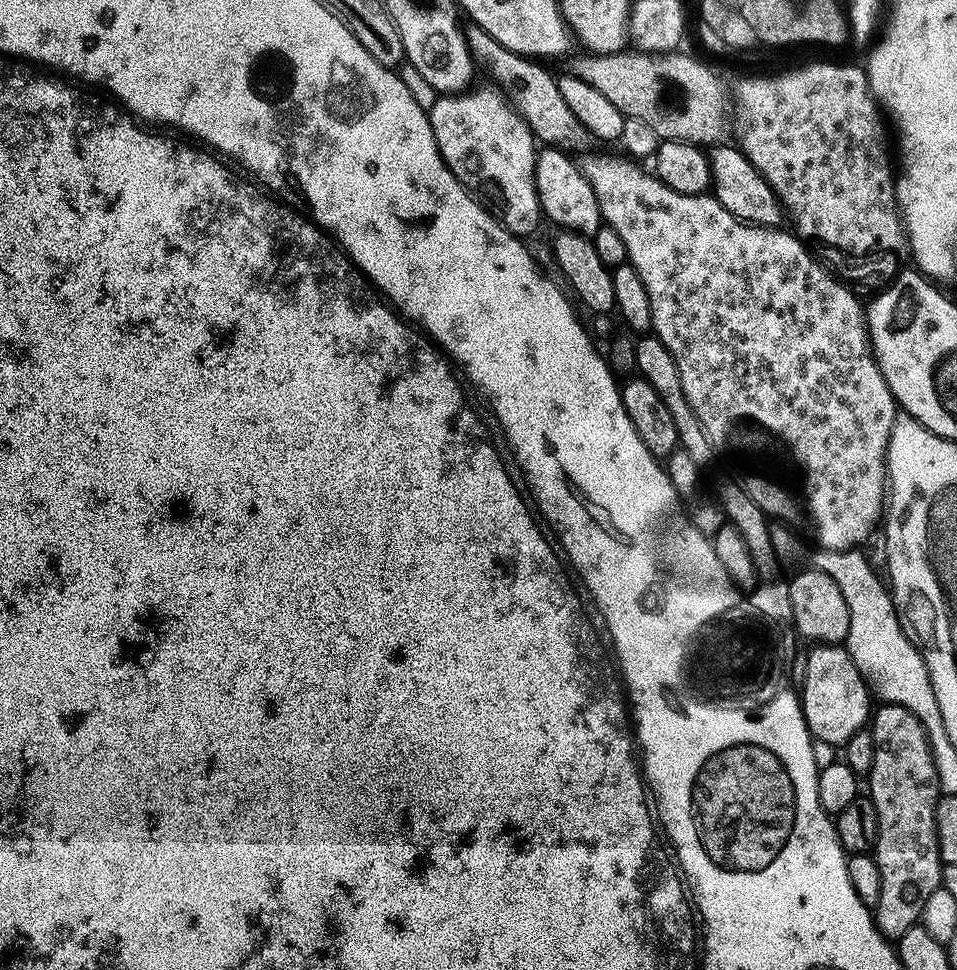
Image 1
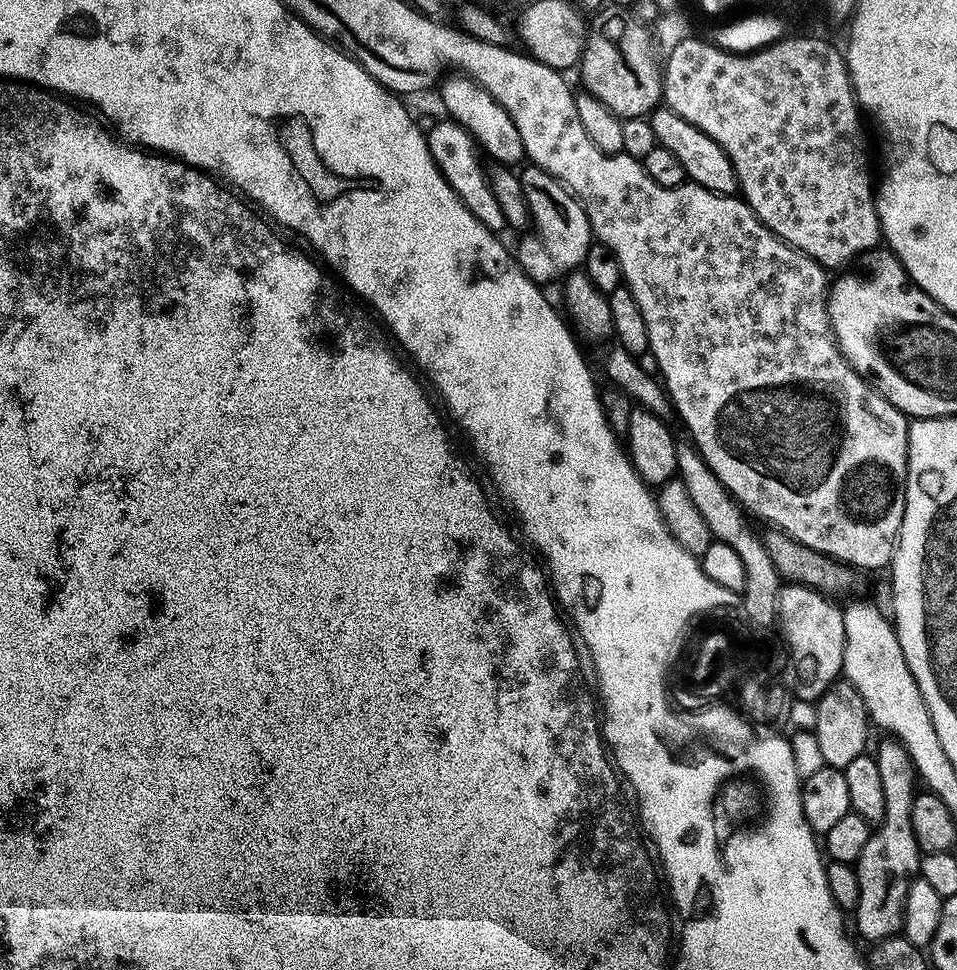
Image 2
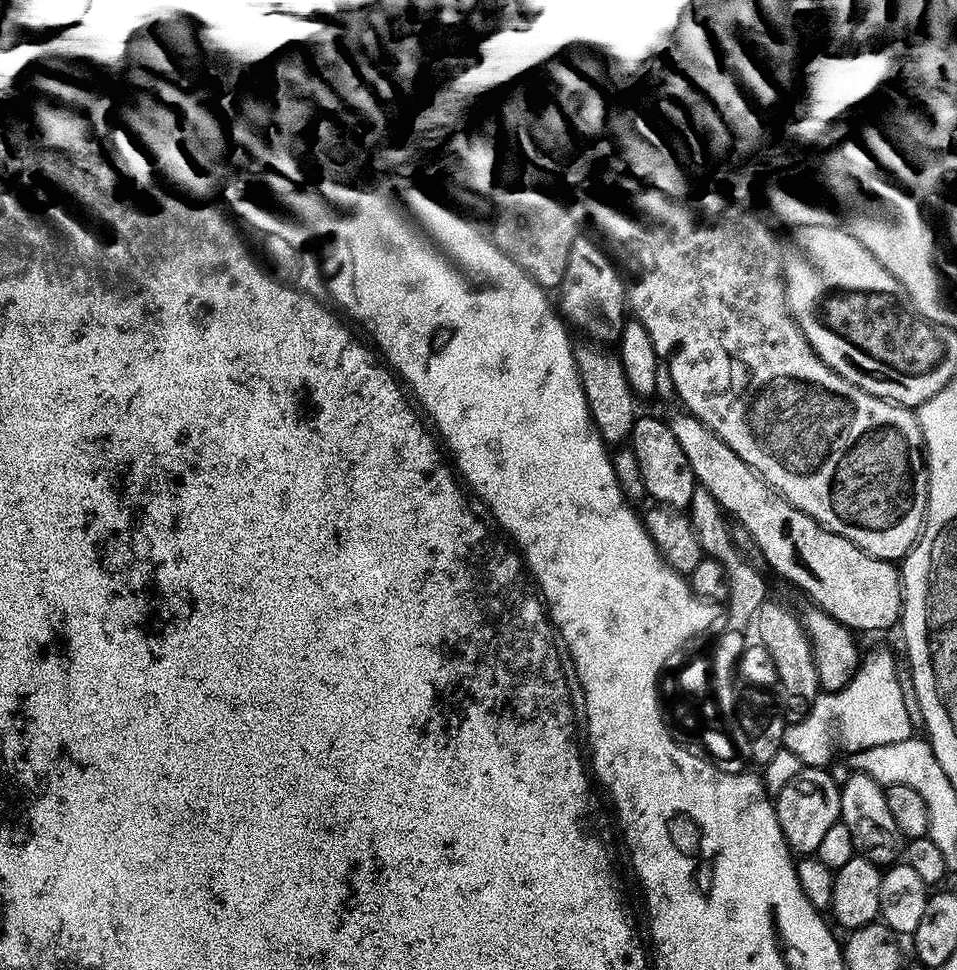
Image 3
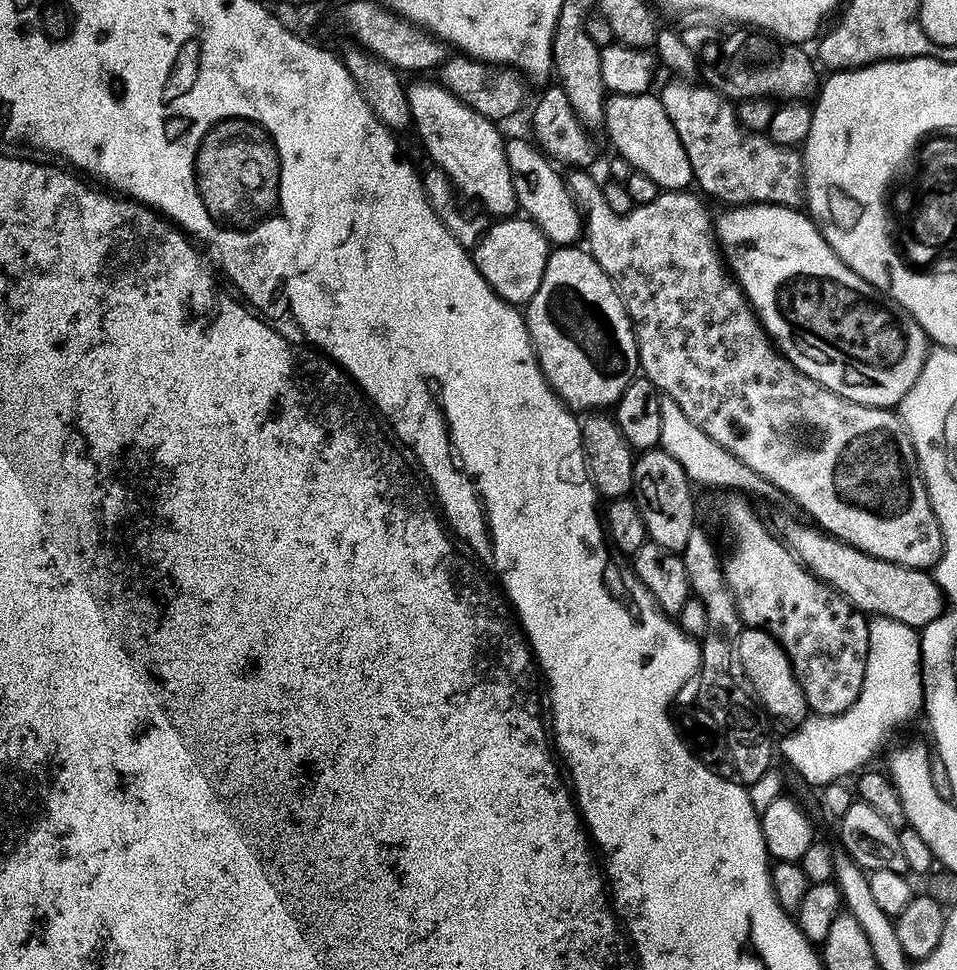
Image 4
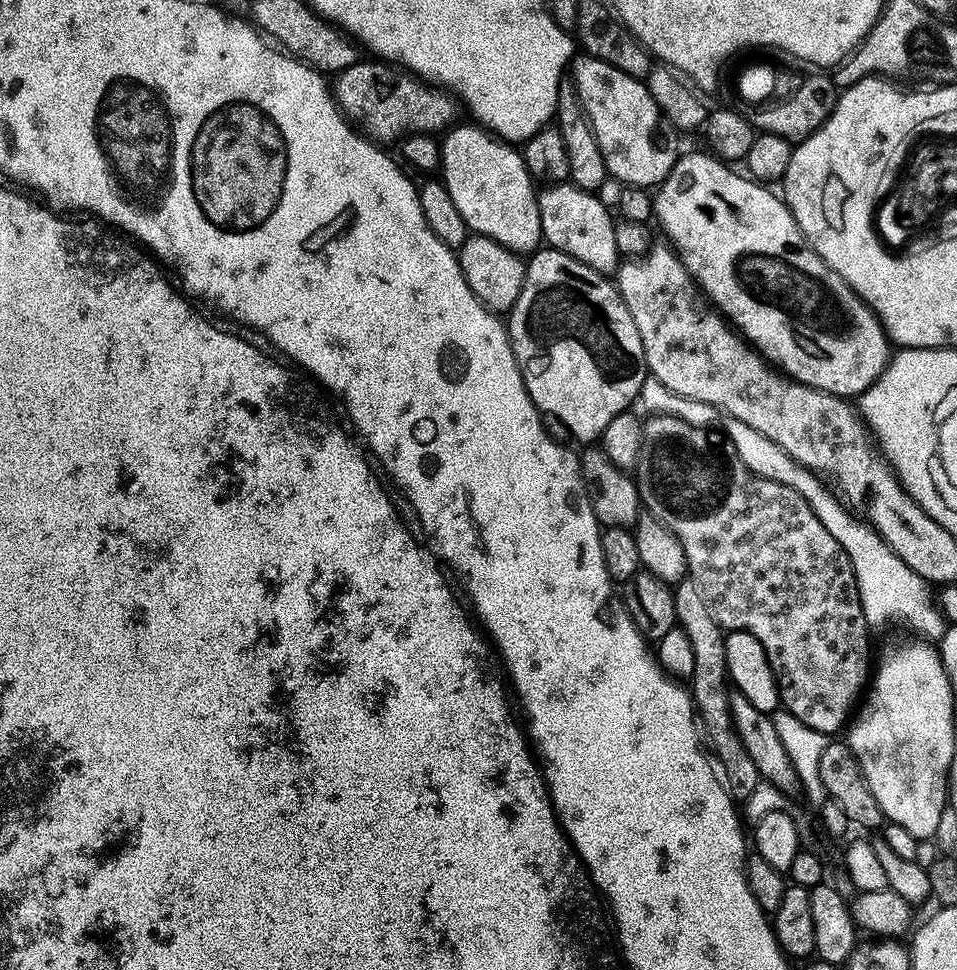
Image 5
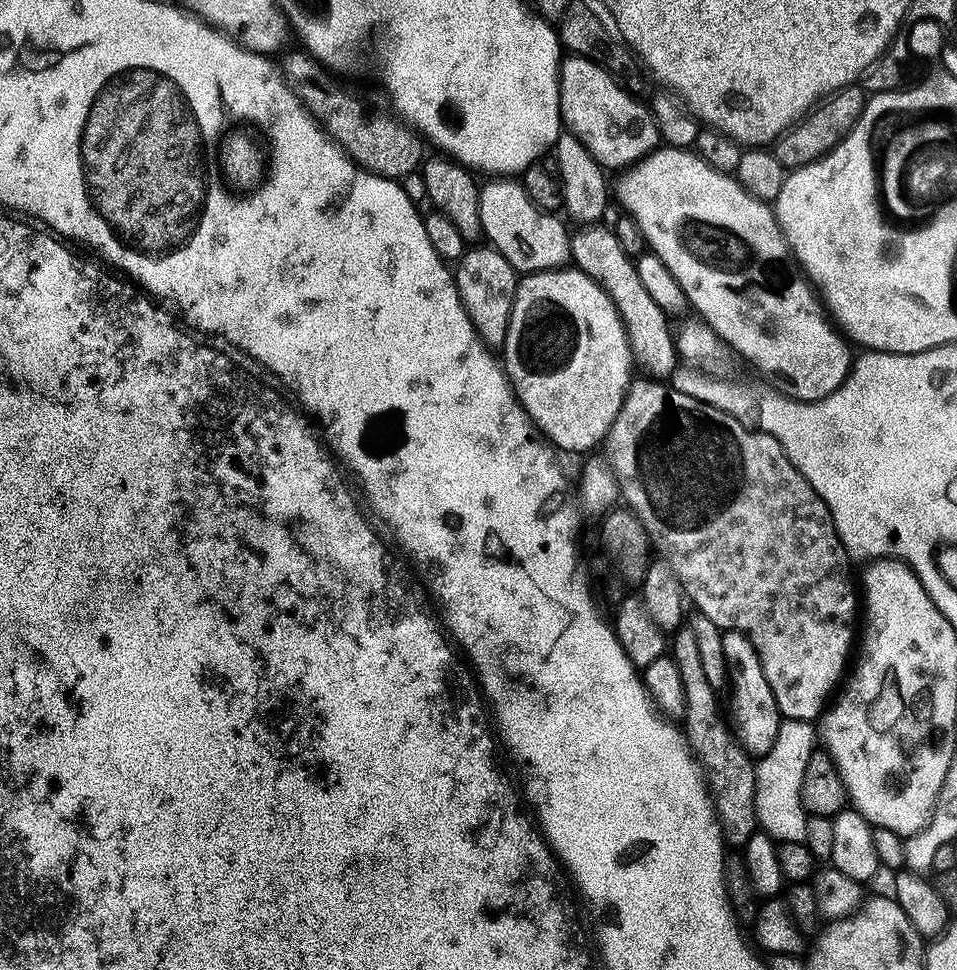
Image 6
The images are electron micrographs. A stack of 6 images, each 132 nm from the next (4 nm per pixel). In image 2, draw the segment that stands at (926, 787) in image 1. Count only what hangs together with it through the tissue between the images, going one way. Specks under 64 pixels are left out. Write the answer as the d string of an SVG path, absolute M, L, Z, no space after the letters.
M884 738L880 749L874 752L878 774L882 774L882 794L886 794L886 810L884 819L873 831L870 842L862 849L862 854L856 859L854 871L856 871L856 928L860 936L867 942L885 940L897 935L904 927L904 907L906 906L906 894L910 890L913 880L917 879L922 853L918 842L914 838L914 826L910 822L910 810L914 806L914 798L918 791L918 777L916 768L912 764L910 754L904 745L895 738Z

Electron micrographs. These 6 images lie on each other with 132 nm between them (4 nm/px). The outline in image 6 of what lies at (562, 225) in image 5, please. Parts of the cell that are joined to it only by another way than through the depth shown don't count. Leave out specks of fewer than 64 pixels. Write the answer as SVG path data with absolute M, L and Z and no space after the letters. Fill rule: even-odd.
M584 226L573 231L570 236L572 247L571 263L580 271L586 273L592 280L595 280L604 289L609 298L614 302L618 314L622 318L624 328L628 331L628 341L632 347L632 359L638 365L641 373L651 373L653 377L664 378L664 375L672 368L672 360L668 355L676 352L676 342L673 331L668 330L669 317L646 294L638 279L633 257L630 257L618 246L618 238L611 227ZM652 371L652 372L648 372Z

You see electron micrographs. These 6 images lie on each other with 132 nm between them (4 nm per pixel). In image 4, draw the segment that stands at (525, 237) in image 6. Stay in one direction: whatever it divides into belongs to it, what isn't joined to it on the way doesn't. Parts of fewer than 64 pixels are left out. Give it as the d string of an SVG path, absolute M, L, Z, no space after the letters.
M428 78L417 79L420 80L417 82L417 84L409 83L407 85L407 90L408 101L410 102L410 110L412 111L412 124L414 125L414 129L416 128L417 134L420 135L420 140L422 143L424 143L424 148L426 151L428 151L429 158L432 159L431 163L435 165L435 167L443 170L443 172L445 172L445 174L450 177L453 186L455 186L457 192L460 193L461 197L467 198L469 201L477 200L477 202L472 202L475 202L477 205L479 205L479 207L483 209L483 211L487 213L489 217L491 217L490 215L492 215L492 218L511 217L513 213L517 211L518 205L516 202L516 195L514 194L514 182L512 181L512 175L510 174L510 166L506 162L506 154L504 153L504 145L506 143L506 140L505 137L500 137L500 132L498 129L496 129L499 128L497 121L487 120L487 118L485 118L485 116L483 116L482 114L478 114L474 110L470 110L470 106L466 106L460 99L458 99L457 96L455 96L455 94L452 93L451 90L449 90L449 88L444 87L443 84L439 82L433 82L433 84L431 84L430 81L424 79Z

